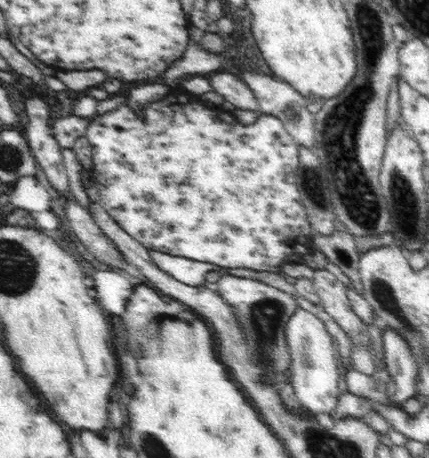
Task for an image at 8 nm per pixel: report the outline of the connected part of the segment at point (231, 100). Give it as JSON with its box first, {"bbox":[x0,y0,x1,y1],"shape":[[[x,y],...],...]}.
{"bbox":[208,71,261,113],"shape":[[[223,71],[210,75],[208,80],[213,91],[224,97],[228,108],[235,107],[261,113],[255,94],[237,76]]]}

